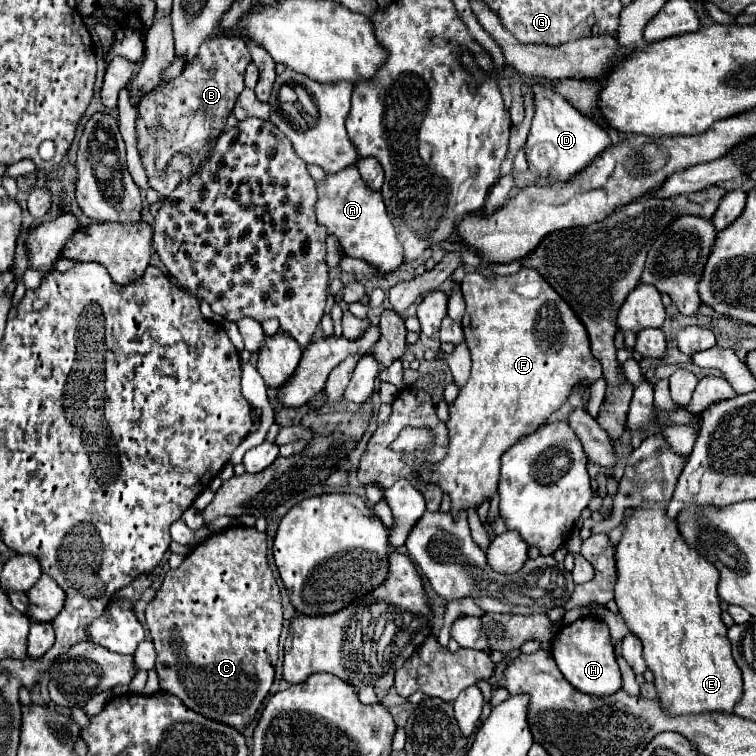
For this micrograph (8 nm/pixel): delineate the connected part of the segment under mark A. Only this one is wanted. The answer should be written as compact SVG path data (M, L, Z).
M343 168L333 176L325 176L323 182L317 182L317 204L315 204L317 224L327 228L327 234L335 236L347 256L357 256L383 276L395 272L403 266L405 256L401 244L397 244L395 228L389 220L387 208L383 204L381 192L371 190L355 168Z

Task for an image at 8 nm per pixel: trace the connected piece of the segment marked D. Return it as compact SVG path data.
M535 78L533 84L533 98L535 98L535 116L527 138L527 162L529 170L535 176L543 180L565 182L613 144L607 128L599 120L587 118L585 114L575 110L561 94L541 84L539 78Z

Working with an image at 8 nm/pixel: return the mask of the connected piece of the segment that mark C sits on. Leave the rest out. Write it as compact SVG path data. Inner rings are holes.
M229 526L223 532L215 532L209 538L201 540L183 560L183 564L175 570L169 570L157 596L147 604L147 626L157 650L157 662L155 662L155 672L159 676L159 686L161 690L177 696L187 708L195 710L201 716L207 716L209 720L221 722L221 724L229 724L231 728L239 728L243 730L245 726L249 726L263 702L263 698L267 696L271 684L273 684L273 676L275 676L275 664L277 664L277 644L279 644L279 634L281 634L281 626L283 626L283 606L281 606L281 594L279 594L279 586L275 582L275 576L267 564L267 536L265 532L257 532L255 528L243 528L243 526Z

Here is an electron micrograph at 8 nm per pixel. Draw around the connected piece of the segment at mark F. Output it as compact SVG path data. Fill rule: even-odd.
M521 268L513 276L497 278L485 278L477 272L465 274L461 292L467 302L463 332L473 358L471 376L459 390L457 398L449 404L447 454L435 464L425 462L415 468L421 482L433 482L445 494L449 494L453 518L457 518L459 512L479 508L485 500L495 496L499 482L499 460L501 454L511 448L511 444L543 426L547 418L565 404L577 384L593 384L601 378L601 364L591 354L589 336L583 324L567 306L567 302L539 276L537 270Z

